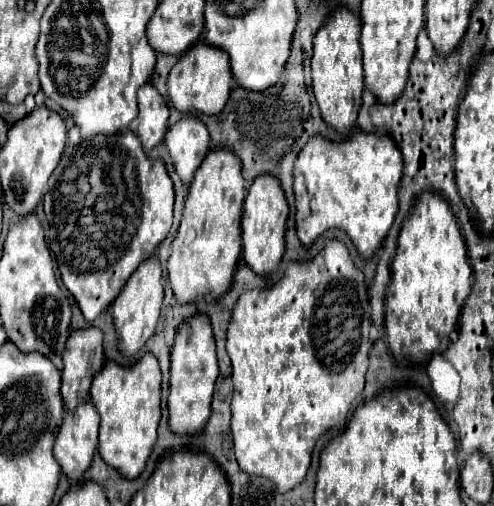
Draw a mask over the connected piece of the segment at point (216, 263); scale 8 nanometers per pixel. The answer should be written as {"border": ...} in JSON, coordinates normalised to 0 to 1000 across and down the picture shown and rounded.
{"border":[[[437,292],[413,312],[413,324],[405,324],[405,332],[385,364],[377,403],[372,403],[368,439],[364,439],[364,451],[352,466],[352,474],[348,474],[348,502],[340,510],[340,553],[344,553],[344,565],[348,565],[356,593],[364,601],[385,601],[401,585],[413,585],[413,581],[429,581],[433,589],[445,589],[470,565],[474,530],[478,530],[486,502],[490,502],[486,435],[490,435],[490,399],[498,387],[494,352],[490,352],[486,332],[490,332],[490,324],[486,324],[486,316],[478,316],[478,304],[470,296]]]}

